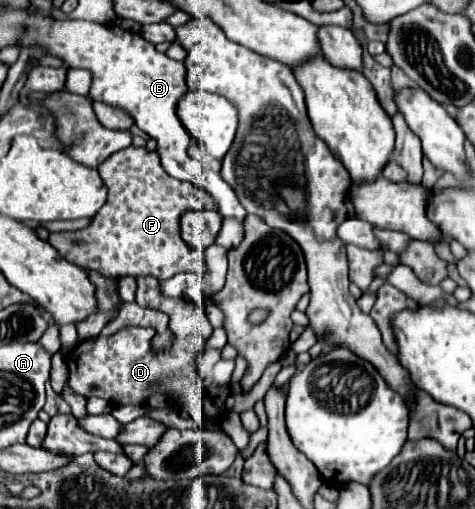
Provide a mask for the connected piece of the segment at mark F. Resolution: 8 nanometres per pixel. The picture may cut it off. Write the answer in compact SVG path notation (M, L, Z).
M130 145L124 151L118 151L116 155L110 155L100 167L98 173L102 181L108 187L108 199L104 207L92 217L92 223L78 231L62 231L62 233L50 233L48 243L70 263L94 269L110 279L118 279L124 275L154 275L156 279L168 279L182 271L196 271L204 273L206 267L194 267L194 261L198 259L196 251L188 249L188 245L180 237L180 215L188 209L216 209L216 203L208 195L208 191L200 191L192 183L184 183L180 179L172 179L162 167L160 157L156 151L148 151L146 147Z

